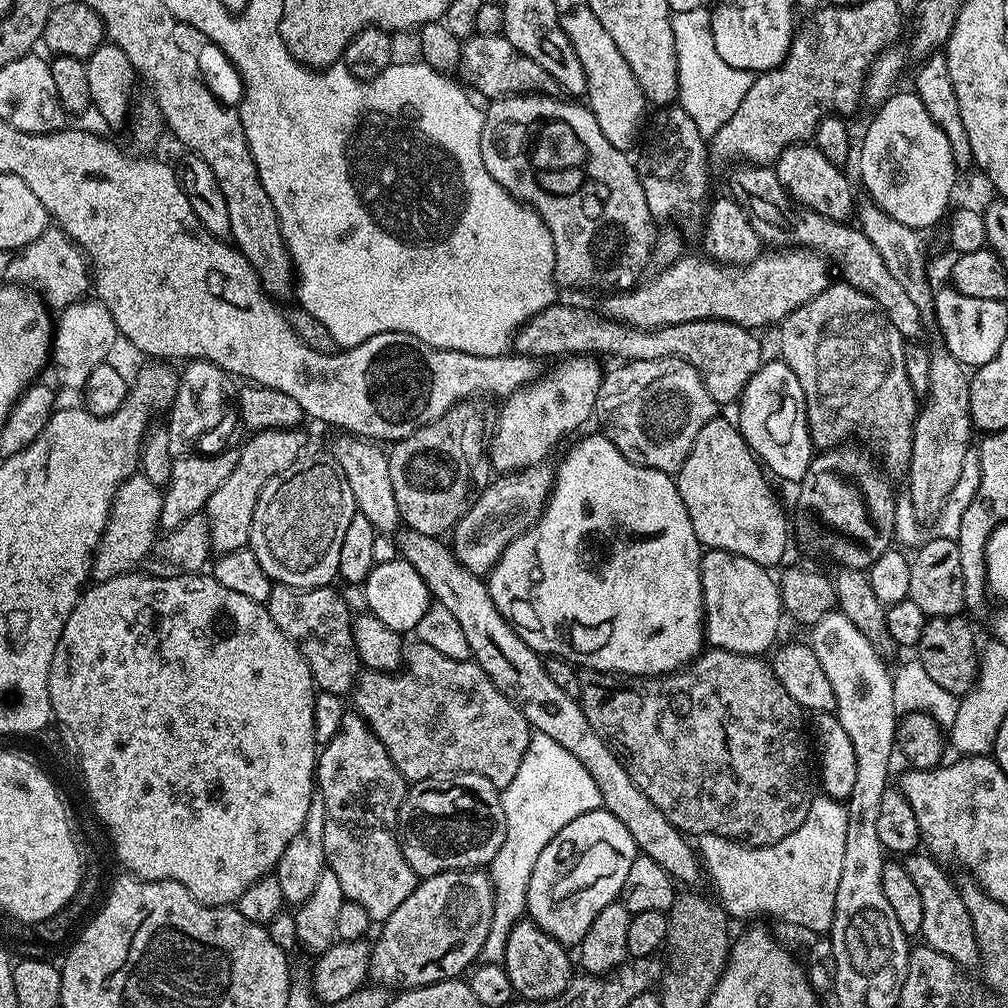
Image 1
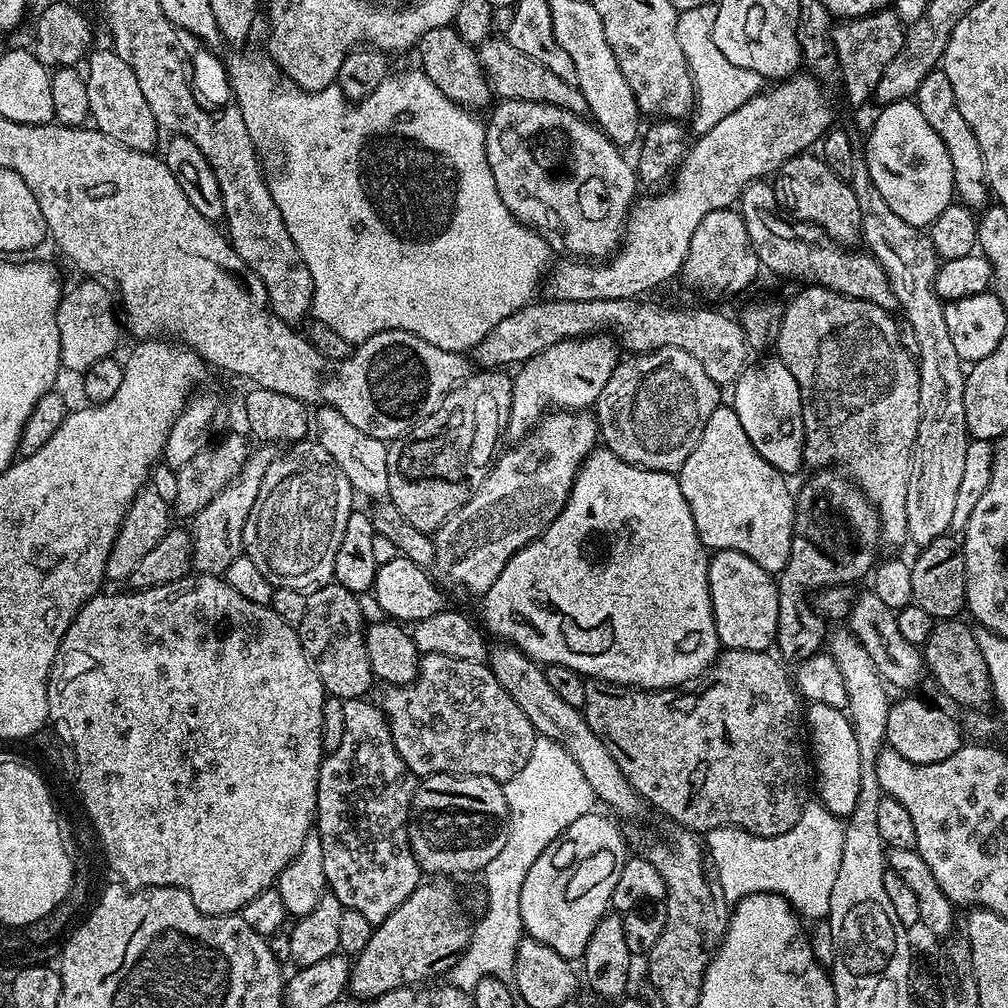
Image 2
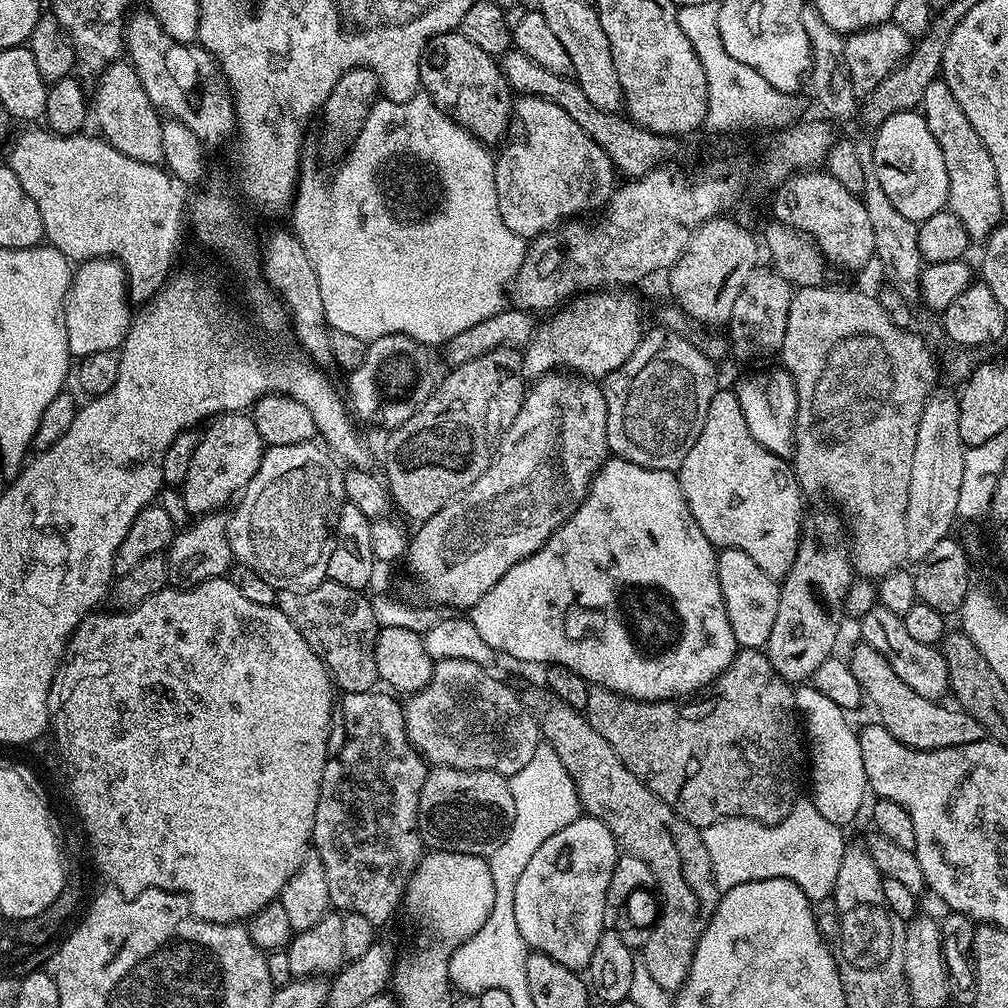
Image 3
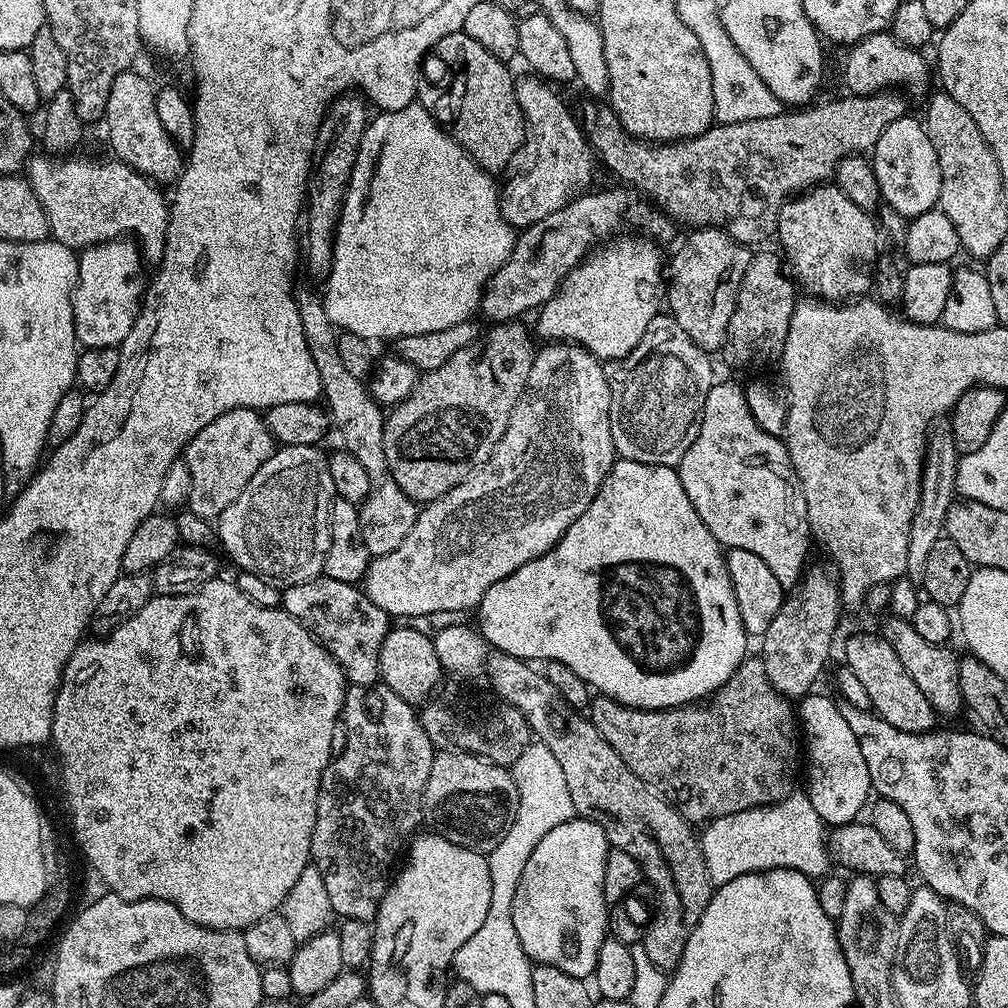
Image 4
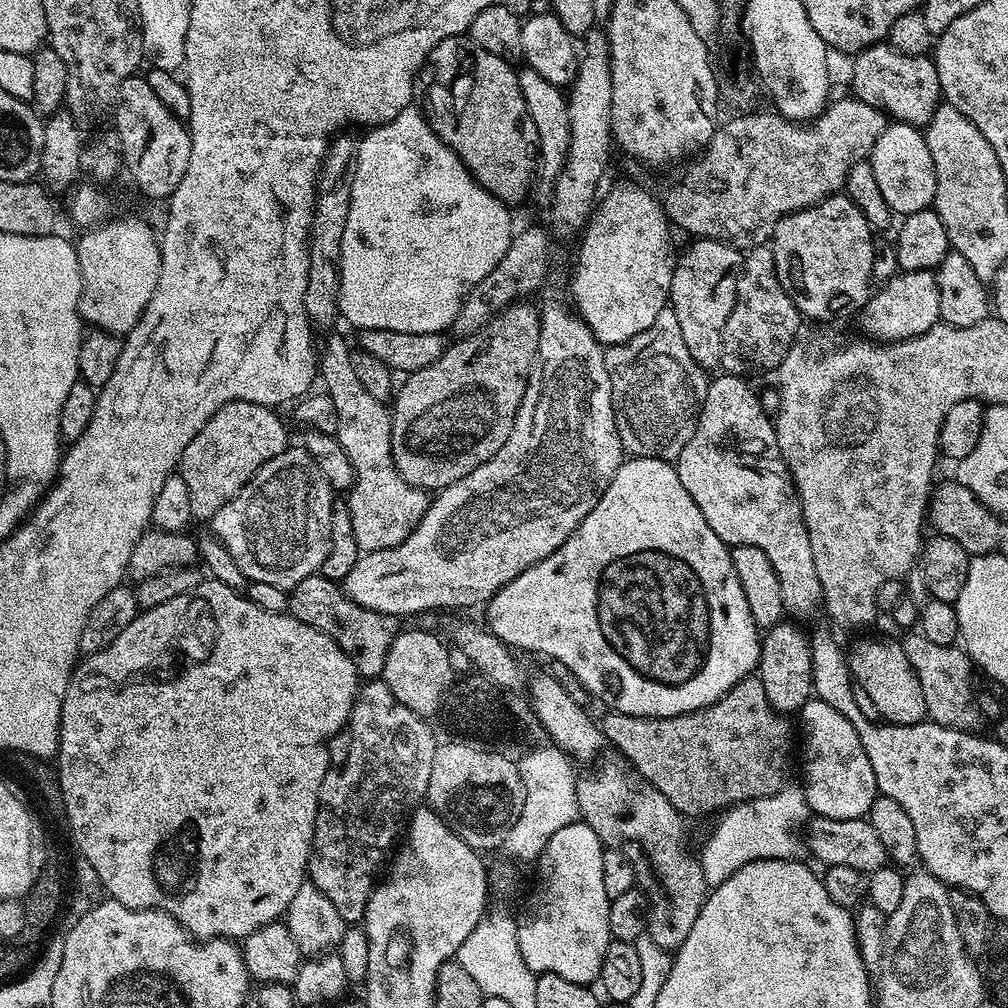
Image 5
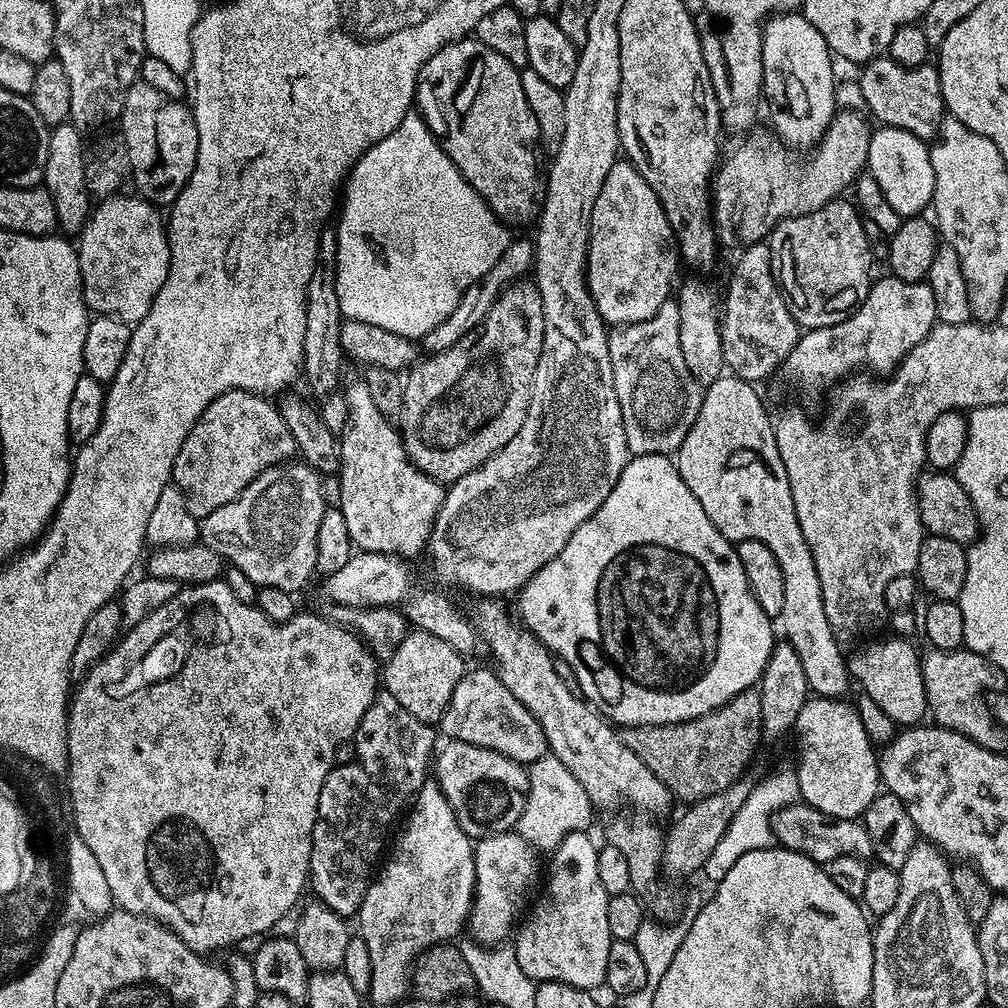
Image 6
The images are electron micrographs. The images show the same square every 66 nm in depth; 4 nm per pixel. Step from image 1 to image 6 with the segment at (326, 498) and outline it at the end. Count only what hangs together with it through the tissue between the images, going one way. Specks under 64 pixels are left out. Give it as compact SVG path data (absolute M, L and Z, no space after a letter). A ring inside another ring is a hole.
M303 462L267 468L238 498L218 506L199 521L199 539L260 588L278 586L278 590L299 593L299 588L316 572L318 528L326 507L320 480L321 473Z

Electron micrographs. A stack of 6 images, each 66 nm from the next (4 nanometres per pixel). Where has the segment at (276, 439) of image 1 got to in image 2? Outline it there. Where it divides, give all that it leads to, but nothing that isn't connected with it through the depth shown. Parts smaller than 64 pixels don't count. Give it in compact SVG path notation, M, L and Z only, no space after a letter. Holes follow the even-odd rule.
M256 446L249 451L242 470L228 485L218 493L197 516L191 517L192 568L205 576L223 577L226 566L234 562L244 551L244 520L250 516L250 510L258 498L262 478L270 470L274 459L273 449L268 446Z

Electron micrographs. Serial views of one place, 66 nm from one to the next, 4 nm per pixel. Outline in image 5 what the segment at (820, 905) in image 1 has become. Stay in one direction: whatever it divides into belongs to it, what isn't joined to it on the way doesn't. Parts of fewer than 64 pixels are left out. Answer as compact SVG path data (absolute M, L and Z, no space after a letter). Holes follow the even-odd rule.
M765 798L763 800L745 800L742 804L734 804L719 817L716 829L708 836L704 849L698 852L698 859L702 866L702 874L708 879L709 885L715 886L726 882L730 874L742 870L750 862L759 860L795 860L802 852L802 836L798 829L807 825L810 819L810 809L807 800L780 800L784 798Z

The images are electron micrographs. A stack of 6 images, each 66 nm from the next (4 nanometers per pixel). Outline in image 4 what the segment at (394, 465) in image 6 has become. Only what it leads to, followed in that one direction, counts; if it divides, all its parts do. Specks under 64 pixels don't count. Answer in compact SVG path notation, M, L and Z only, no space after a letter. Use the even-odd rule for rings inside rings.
M308 296L299 301L300 317L302 318L302 334L306 334L306 346L310 346L310 358L314 358L314 366L318 366L318 378L322 378L322 400L326 405L326 411L330 417L331 423L340 427L340 436L344 439L343 447L347 451L354 454L354 458L358 458L358 462L362 462L362 466L366 466L366 470L371 474L381 476L375 477L371 490L368 491L368 497L359 505L360 521L362 522L362 538L366 538L366 550L369 557L375 558L383 553L394 550L401 542L402 538L406 538L406 534L410 534L410 526L414 526L416 521L416 513L418 511L417 501L411 500L405 492L403 492L391 476L384 474L388 471L388 463L386 462L386 454L384 453L384 421L386 412L381 405L373 400L369 389L366 387L365 381L359 376L350 374L350 370L346 370L346 366L342 366L342 358L338 354L338 342L336 341L338 329L336 325L330 322L330 318L324 309L323 299Z

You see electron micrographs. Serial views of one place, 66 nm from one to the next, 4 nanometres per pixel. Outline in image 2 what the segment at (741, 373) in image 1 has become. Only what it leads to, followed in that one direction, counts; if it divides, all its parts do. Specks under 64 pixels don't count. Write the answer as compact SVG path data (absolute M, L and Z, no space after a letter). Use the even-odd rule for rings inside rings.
M547 298L537 299L535 302L527 304L522 310L518 310L514 314L510 314L510 318L504 318L502 322L498 322L498 326L494 326L494 330L490 330L490 334L486 339L482 341L477 348L471 349L470 356L473 361L476 360L488 370L496 370L501 366L508 366L504 364L513 364L513 366L519 366L524 364L530 358L534 358L534 354L542 354L542 350L546 350L550 346L554 346L558 342L563 340L578 340L581 338L587 338L589 336L597 335L601 330L610 330L611 335L614 337L617 345L625 353L628 354L639 354L641 352L653 352L659 348L677 348L678 350L686 350L686 354L694 354L694 358L698 358L698 362L702 365L702 370L706 370L706 374L710 374L710 378L716 384L721 386L731 386L736 383L740 378L741 372L744 371L746 365L749 363L750 349L748 347L748 339L746 334L742 330L739 319L735 315L727 316L724 312L715 312L715 307L704 306L708 308L659 308L656 304L640 304L644 302L637 302L635 299L631 300L595 300L594 302L574 302L573 300L549 300Z

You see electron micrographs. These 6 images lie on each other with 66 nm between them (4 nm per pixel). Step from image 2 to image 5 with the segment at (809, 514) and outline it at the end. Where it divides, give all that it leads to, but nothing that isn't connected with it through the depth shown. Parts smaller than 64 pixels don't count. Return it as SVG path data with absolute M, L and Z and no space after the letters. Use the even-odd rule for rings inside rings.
M781 622L767 629L760 642L758 675L770 706L781 714L799 713L804 704L813 699L812 691L812 641L809 633L803 632L796 622Z

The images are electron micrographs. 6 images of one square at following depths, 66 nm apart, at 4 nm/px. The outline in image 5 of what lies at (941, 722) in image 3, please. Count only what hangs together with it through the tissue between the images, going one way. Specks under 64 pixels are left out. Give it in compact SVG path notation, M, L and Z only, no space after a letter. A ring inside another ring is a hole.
M864 636L852 644L852 649L847 649L846 659L851 670L852 679L857 687L862 688L874 701L874 706L879 710L880 716L887 722L896 725L914 725L921 723L927 712L922 686L918 683L917 672L910 664L910 658L906 658L906 650L899 639L887 640L884 636Z

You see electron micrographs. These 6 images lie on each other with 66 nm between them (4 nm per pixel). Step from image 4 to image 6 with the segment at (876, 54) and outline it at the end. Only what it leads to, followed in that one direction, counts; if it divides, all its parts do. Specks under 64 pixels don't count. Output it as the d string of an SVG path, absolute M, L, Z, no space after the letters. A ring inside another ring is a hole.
M881 54L875 60L869 60L859 72L860 96L865 106L881 120L881 125L909 132L925 142L939 137L946 115L939 67L927 63L917 68L903 68L886 54Z

